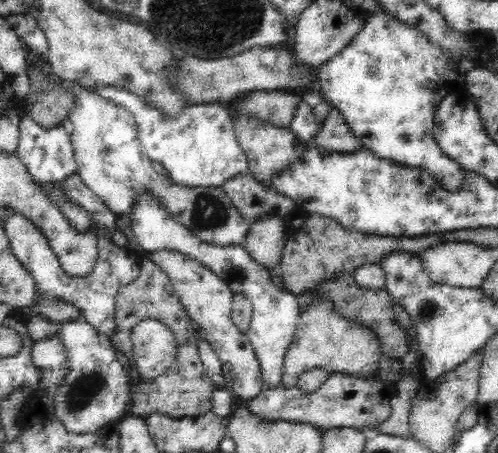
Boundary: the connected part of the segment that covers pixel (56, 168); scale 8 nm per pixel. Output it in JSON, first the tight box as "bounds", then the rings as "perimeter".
{"bounds":[17,114,77,184],"perimeter":[[[28,114],[20,117],[17,153],[19,159],[26,165],[30,176],[38,184],[59,183],[61,180],[77,173],[77,164],[70,135],[66,133],[62,125],[45,129],[38,125]]]}

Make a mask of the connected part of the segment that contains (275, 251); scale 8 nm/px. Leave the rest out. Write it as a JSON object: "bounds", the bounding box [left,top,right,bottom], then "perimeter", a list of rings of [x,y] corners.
{"bounds":[242,217,287,271],"perimeter":[[[263,217],[259,222],[250,225],[250,230],[242,246],[259,266],[277,271],[282,262],[287,234],[284,220]]]}

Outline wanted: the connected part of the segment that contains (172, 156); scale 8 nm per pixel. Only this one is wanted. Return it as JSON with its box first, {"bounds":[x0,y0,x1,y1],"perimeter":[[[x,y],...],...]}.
{"bounds":[94,85,248,188],"perimeter":[[[96,85],[94,92],[127,108],[134,115],[143,152],[151,161],[164,166],[170,182],[190,188],[221,187],[238,174],[248,174],[248,159],[238,144],[228,108],[217,103],[190,104],[175,117],[164,117],[156,107],[148,105],[142,97],[126,89]]]}

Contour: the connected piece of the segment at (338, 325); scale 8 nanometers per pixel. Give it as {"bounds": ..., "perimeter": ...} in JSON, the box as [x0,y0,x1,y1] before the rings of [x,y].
{"bounds":[281,293,380,388],"perimeter":[[[314,293],[312,303],[300,313],[295,338],[285,354],[281,383],[292,388],[306,369],[318,367],[330,373],[341,372],[368,378],[378,368],[380,348],[380,342],[372,329],[344,317],[334,309],[328,297]]]}

